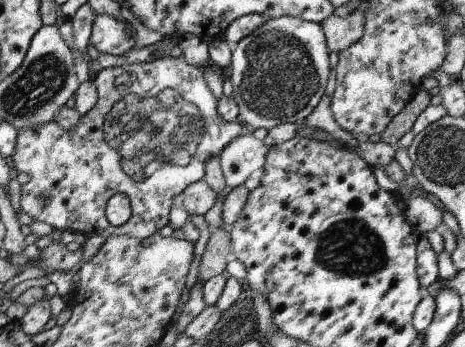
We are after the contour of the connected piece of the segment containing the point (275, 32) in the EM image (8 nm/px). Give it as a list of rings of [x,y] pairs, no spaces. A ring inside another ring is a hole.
[[[281,16],[269,18],[243,38],[232,50],[232,60],[227,78],[233,87],[232,98],[239,108],[237,122],[252,131],[257,128],[270,130],[282,123],[303,123],[317,107],[325,93],[329,79],[329,49],[320,23],[310,22],[300,17]]]

